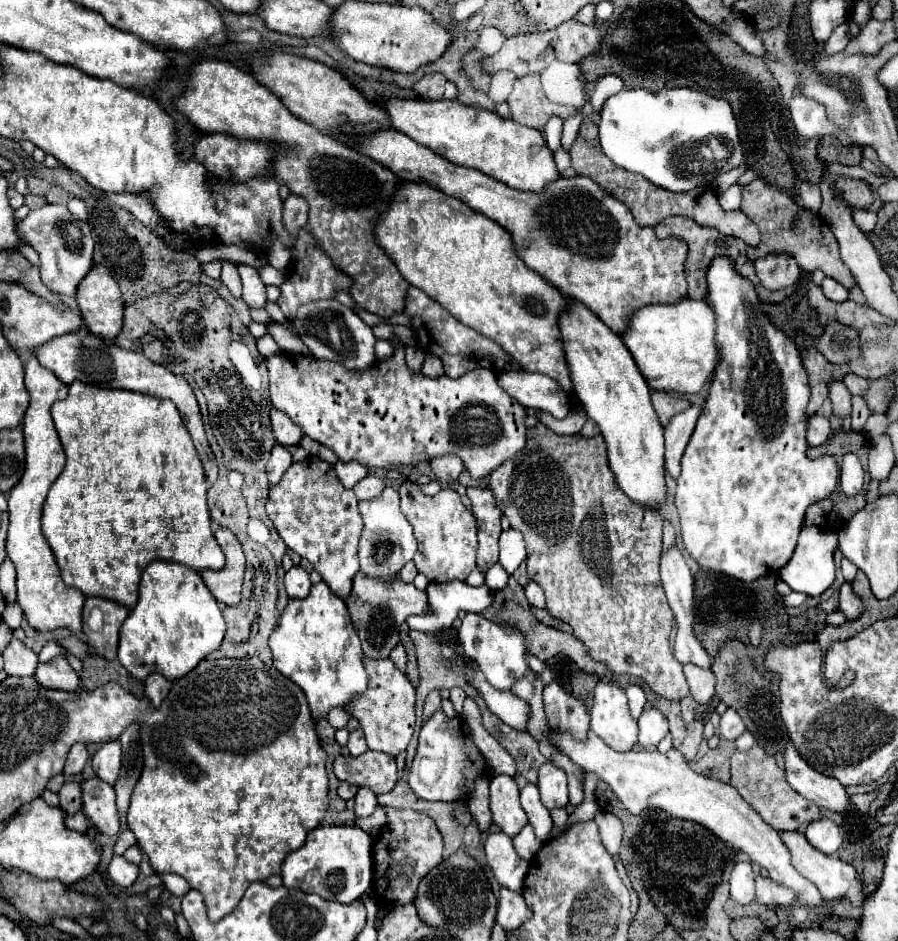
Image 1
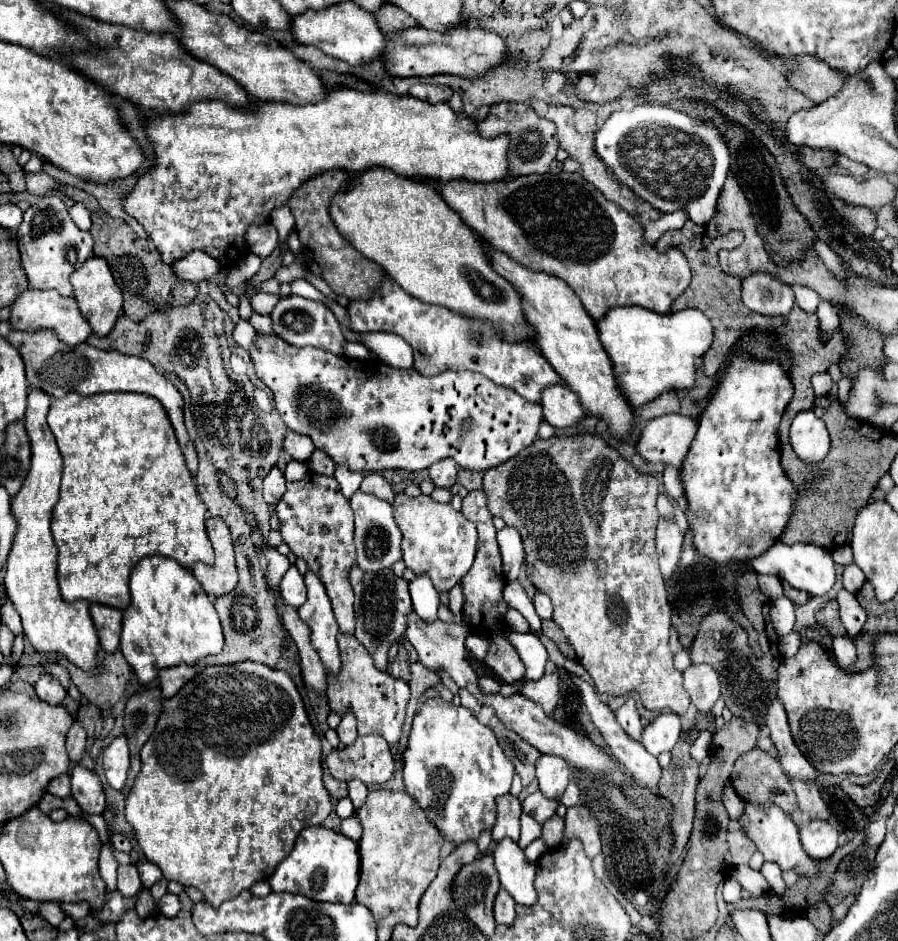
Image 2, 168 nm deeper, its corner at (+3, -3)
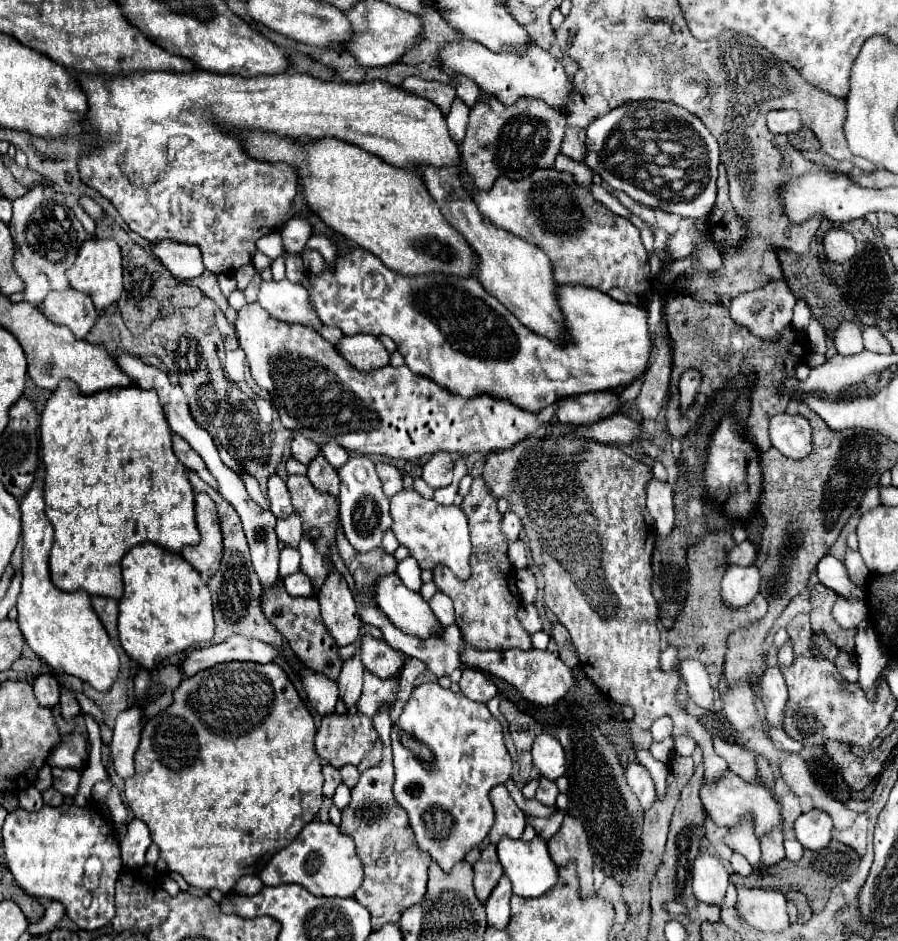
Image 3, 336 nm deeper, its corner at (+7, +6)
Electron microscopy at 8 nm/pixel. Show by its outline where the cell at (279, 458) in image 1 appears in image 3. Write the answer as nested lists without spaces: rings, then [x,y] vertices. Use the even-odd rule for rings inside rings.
[[[273,473],[267,481],[267,497],[271,501],[271,513],[275,517],[289,517],[293,513],[287,485],[277,473]]]

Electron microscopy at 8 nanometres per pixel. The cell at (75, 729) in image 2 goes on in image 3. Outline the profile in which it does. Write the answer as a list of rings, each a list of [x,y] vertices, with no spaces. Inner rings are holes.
[[[61,691],[61,715],[63,717],[77,717],[79,713],[81,713],[81,707],[75,701],[75,697],[71,693]]]

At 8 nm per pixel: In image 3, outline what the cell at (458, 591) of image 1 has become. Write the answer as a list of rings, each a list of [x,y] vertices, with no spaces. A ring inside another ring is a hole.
[[[407,557],[405,561],[399,563],[397,567],[399,579],[411,589],[411,591],[421,591],[423,581],[421,581],[421,567],[415,563],[413,557]]]

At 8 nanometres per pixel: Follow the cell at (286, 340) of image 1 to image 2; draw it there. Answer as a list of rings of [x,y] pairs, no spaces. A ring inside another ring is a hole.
[[[251,312],[251,316],[249,316],[249,324],[251,324],[257,332],[273,334],[273,328],[271,328],[271,320],[269,320],[269,316],[263,316],[263,314],[257,314],[257,312]]]

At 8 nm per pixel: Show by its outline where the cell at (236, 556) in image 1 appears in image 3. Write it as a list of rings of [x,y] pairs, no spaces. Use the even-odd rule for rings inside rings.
[[[195,495],[195,519],[201,533],[201,543],[195,547],[185,547],[181,551],[183,559],[187,559],[203,577],[211,577],[213,571],[221,567],[223,559],[223,535],[217,517],[217,505],[209,495]]]

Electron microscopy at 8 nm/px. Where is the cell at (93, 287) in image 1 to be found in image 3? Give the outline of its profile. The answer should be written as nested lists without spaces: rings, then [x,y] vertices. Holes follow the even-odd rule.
[[[87,239],[75,259],[67,269],[67,279],[73,289],[87,293],[93,299],[97,311],[105,311],[117,303],[123,291],[123,271],[121,271],[121,251],[113,239]]]

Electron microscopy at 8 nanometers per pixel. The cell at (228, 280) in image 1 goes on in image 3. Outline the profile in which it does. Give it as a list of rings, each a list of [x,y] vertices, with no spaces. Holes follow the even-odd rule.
[[[273,231],[273,233],[265,235],[265,237],[261,237],[261,239],[257,241],[257,251],[263,253],[263,255],[267,255],[267,257],[271,257],[271,259],[279,257],[281,251],[283,251],[281,235],[279,235],[277,231]]]

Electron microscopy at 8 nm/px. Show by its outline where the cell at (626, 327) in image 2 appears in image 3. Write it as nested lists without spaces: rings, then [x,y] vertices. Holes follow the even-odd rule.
[[[359,247],[345,257],[337,257],[335,273],[331,273],[327,267],[323,275],[305,273],[301,285],[311,291],[313,307],[325,325],[339,327],[345,335],[387,335],[397,343],[397,349],[403,353],[405,363],[413,373],[425,375],[429,379],[433,377],[435,383],[441,383],[443,387],[449,387],[449,391],[457,391],[465,397],[475,395],[477,391],[489,391],[489,395],[513,399],[517,407],[525,407],[527,411],[539,411],[563,395],[615,391],[627,387],[645,375],[651,353],[655,349],[653,337],[649,333],[647,309],[619,303],[613,297],[589,287],[557,289],[557,299],[561,301],[561,311],[571,333],[571,343],[557,345],[525,329],[513,313],[509,313],[493,295],[483,289],[483,285],[475,277],[405,277],[387,269],[375,255]]]

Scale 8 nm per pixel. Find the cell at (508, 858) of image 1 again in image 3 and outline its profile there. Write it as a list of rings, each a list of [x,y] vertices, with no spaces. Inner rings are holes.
[[[503,837],[497,843],[497,855],[499,855],[499,861],[503,865],[503,873],[513,883],[513,893],[519,895],[519,897],[537,897],[537,895],[543,895],[557,881],[557,865],[549,859],[545,841],[541,837],[535,837],[531,843],[523,843],[521,839],[515,841],[515,839]]]

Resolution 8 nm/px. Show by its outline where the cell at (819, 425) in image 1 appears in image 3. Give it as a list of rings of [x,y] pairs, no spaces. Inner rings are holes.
[[[781,413],[775,415],[769,423],[769,435],[773,447],[777,447],[783,455],[791,459],[805,459],[811,449],[811,423],[803,415]]]

